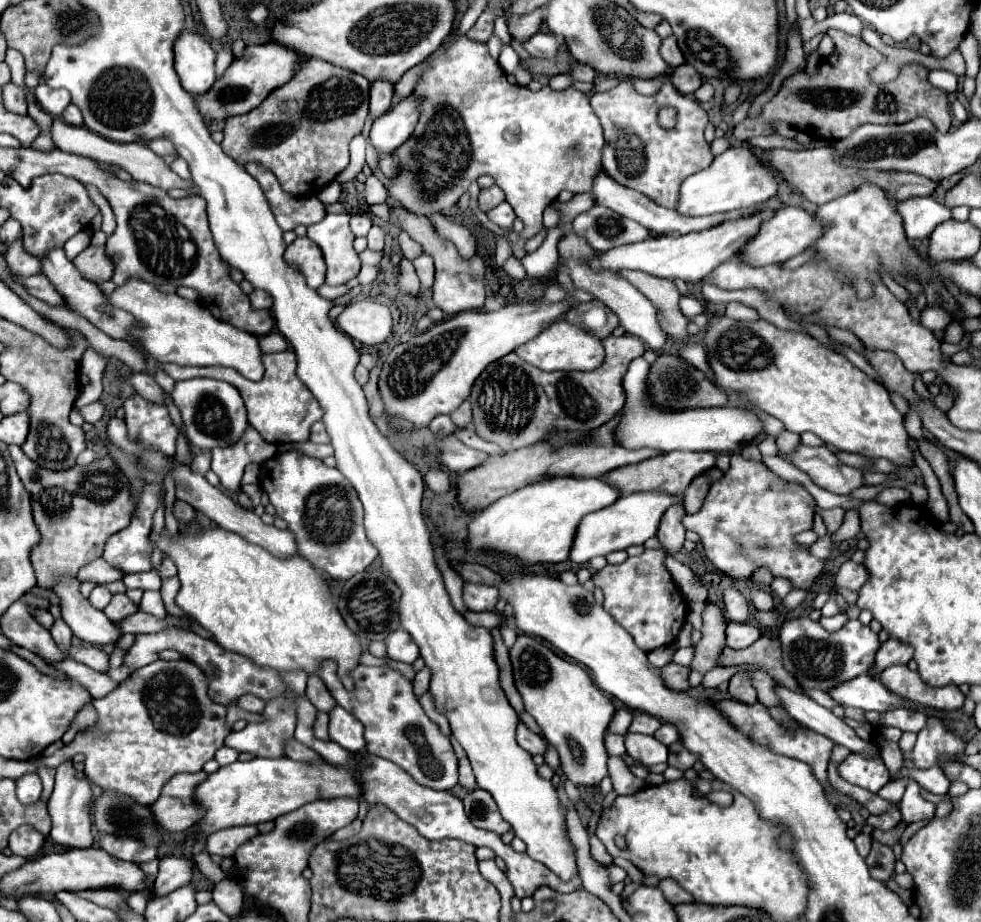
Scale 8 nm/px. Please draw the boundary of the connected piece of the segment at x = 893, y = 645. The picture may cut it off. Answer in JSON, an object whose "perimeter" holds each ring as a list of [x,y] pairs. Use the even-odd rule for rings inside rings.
{"perimeter":[[[887,640],[875,658],[875,668],[869,672],[869,676],[879,676],[885,668],[895,666],[895,664],[909,664],[909,660],[913,658],[913,650],[911,646],[903,646],[901,642],[895,640]]]}

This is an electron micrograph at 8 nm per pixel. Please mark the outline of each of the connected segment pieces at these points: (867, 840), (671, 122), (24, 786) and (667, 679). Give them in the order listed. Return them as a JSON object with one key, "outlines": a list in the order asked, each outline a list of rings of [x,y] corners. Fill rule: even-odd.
{"outlines":[[[[857,834],[855,836],[855,846],[857,846],[857,852],[865,858],[871,850],[871,836],[869,834]]],[[[665,106],[665,108],[661,108],[659,110],[659,124],[663,126],[663,128],[673,128],[675,126],[675,122],[677,122],[677,114],[675,114],[677,110],[675,108],[671,108],[671,106]]],[[[23,774],[17,780],[17,798],[23,804],[31,804],[41,798],[41,780],[37,774]]],[[[669,662],[667,666],[661,668],[661,674],[663,674],[663,684],[669,690],[677,690],[677,692],[689,690],[689,682],[687,682],[689,668],[687,666],[679,666],[679,664]]]]}

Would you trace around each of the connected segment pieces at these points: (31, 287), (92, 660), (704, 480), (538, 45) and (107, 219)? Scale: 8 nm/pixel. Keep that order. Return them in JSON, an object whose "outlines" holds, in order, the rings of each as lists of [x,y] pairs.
{"outlines":[[[[35,274],[29,278],[19,278],[17,280],[29,290],[29,294],[33,294],[35,298],[47,302],[49,306],[57,306],[57,308],[69,308],[67,302],[63,300],[63,296],[55,290],[55,286],[43,276],[43,274]]],[[[73,646],[71,658],[75,658],[77,662],[87,664],[89,668],[93,668],[93,670],[97,670],[97,672],[107,672],[107,668],[109,668],[109,656],[107,656],[103,650],[99,650],[99,648]]],[[[711,468],[707,470],[707,474],[701,474],[699,478],[695,478],[695,482],[691,482],[691,486],[685,490],[685,504],[683,504],[687,514],[695,514],[701,510],[711,484],[719,478],[723,478],[723,472],[719,468]]],[[[533,34],[527,42],[521,44],[529,54],[555,54],[555,46],[559,46],[559,38],[555,34]]],[[[87,186],[87,190],[89,190],[89,196],[93,198],[93,202],[99,206],[101,214],[103,214],[103,226],[101,226],[101,230],[109,236],[109,234],[115,230],[115,214],[113,214],[109,202],[107,202],[93,186]]]]}

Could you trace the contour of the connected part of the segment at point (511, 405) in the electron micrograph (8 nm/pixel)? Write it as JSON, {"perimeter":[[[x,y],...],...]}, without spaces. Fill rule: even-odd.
{"perimeter":[[[625,334],[621,338],[607,336],[603,340],[605,348],[605,360],[597,370],[591,372],[543,372],[527,362],[523,362],[515,352],[491,362],[481,376],[475,380],[469,402],[473,406],[473,424],[477,434],[497,444],[501,450],[517,450],[531,446],[535,442],[541,442],[547,438],[547,434],[553,432],[571,432],[571,430],[593,430],[603,426],[607,420],[611,420],[625,404],[625,390],[623,390],[623,376],[627,372],[627,366],[633,358],[641,356],[645,352],[645,346],[639,338]]]}

